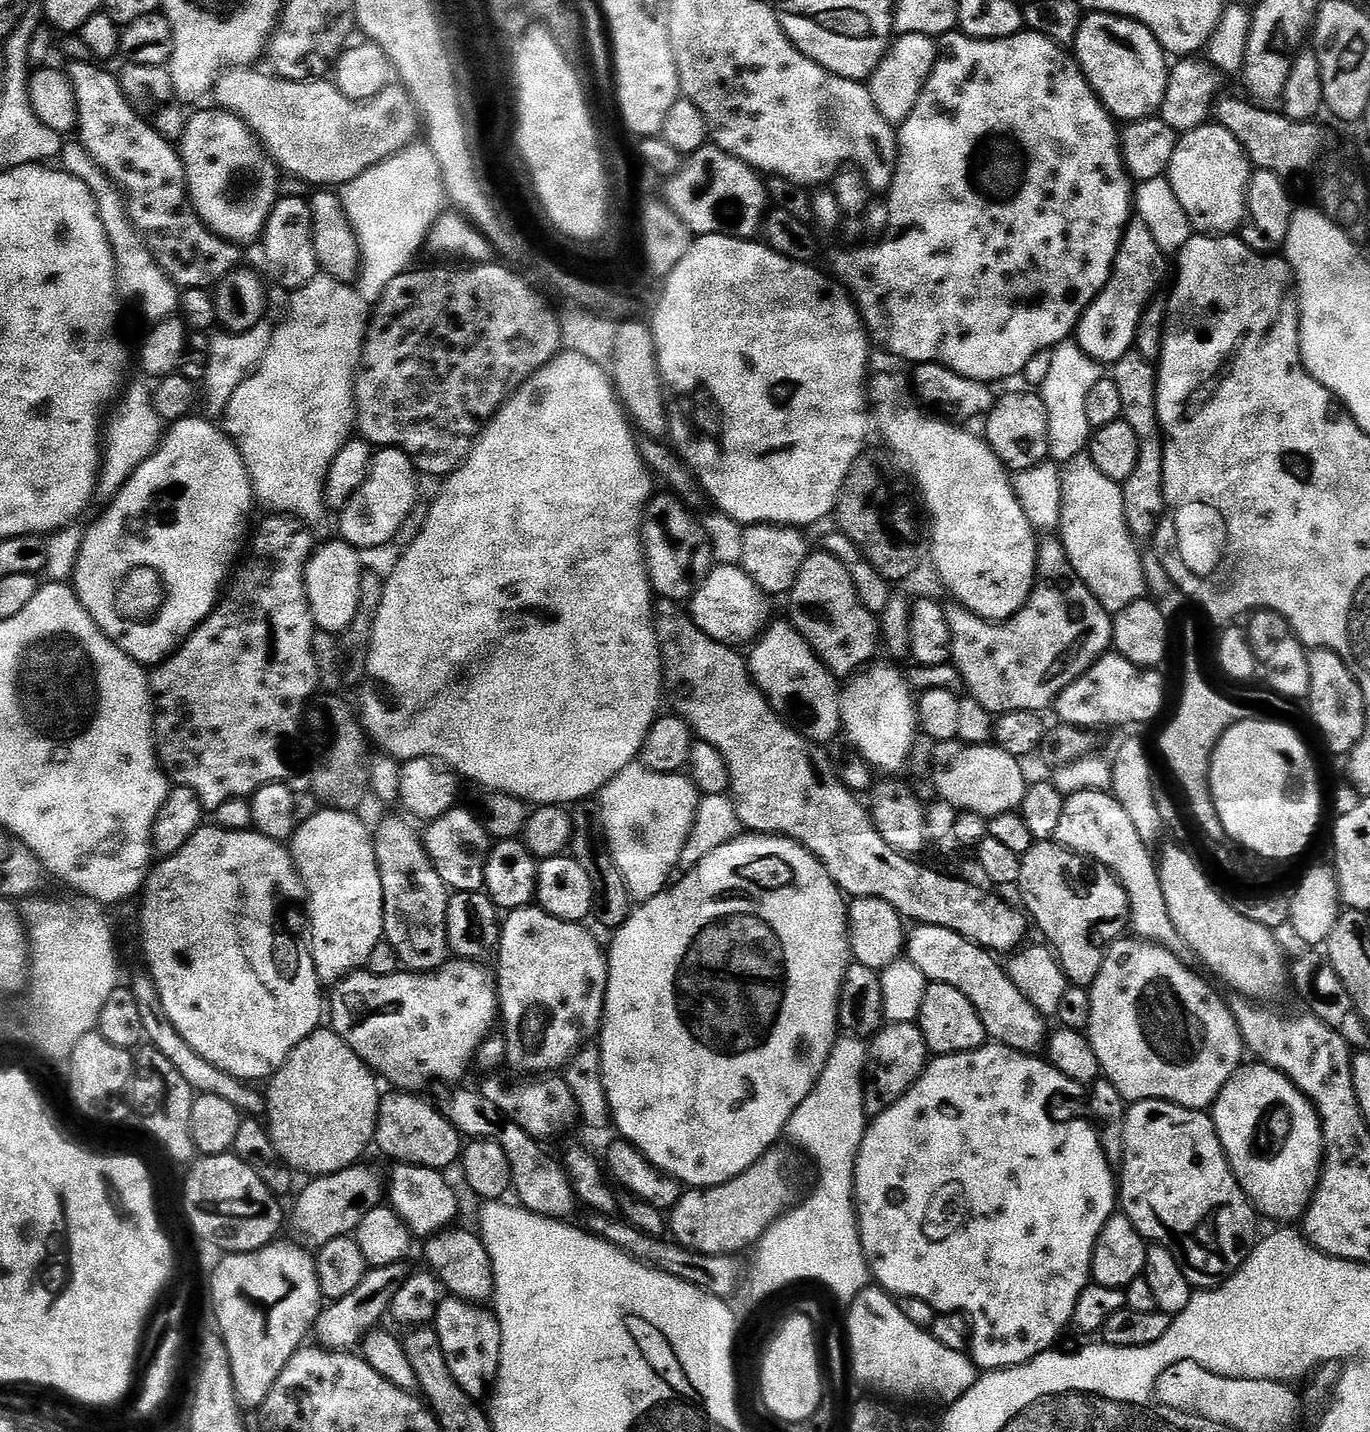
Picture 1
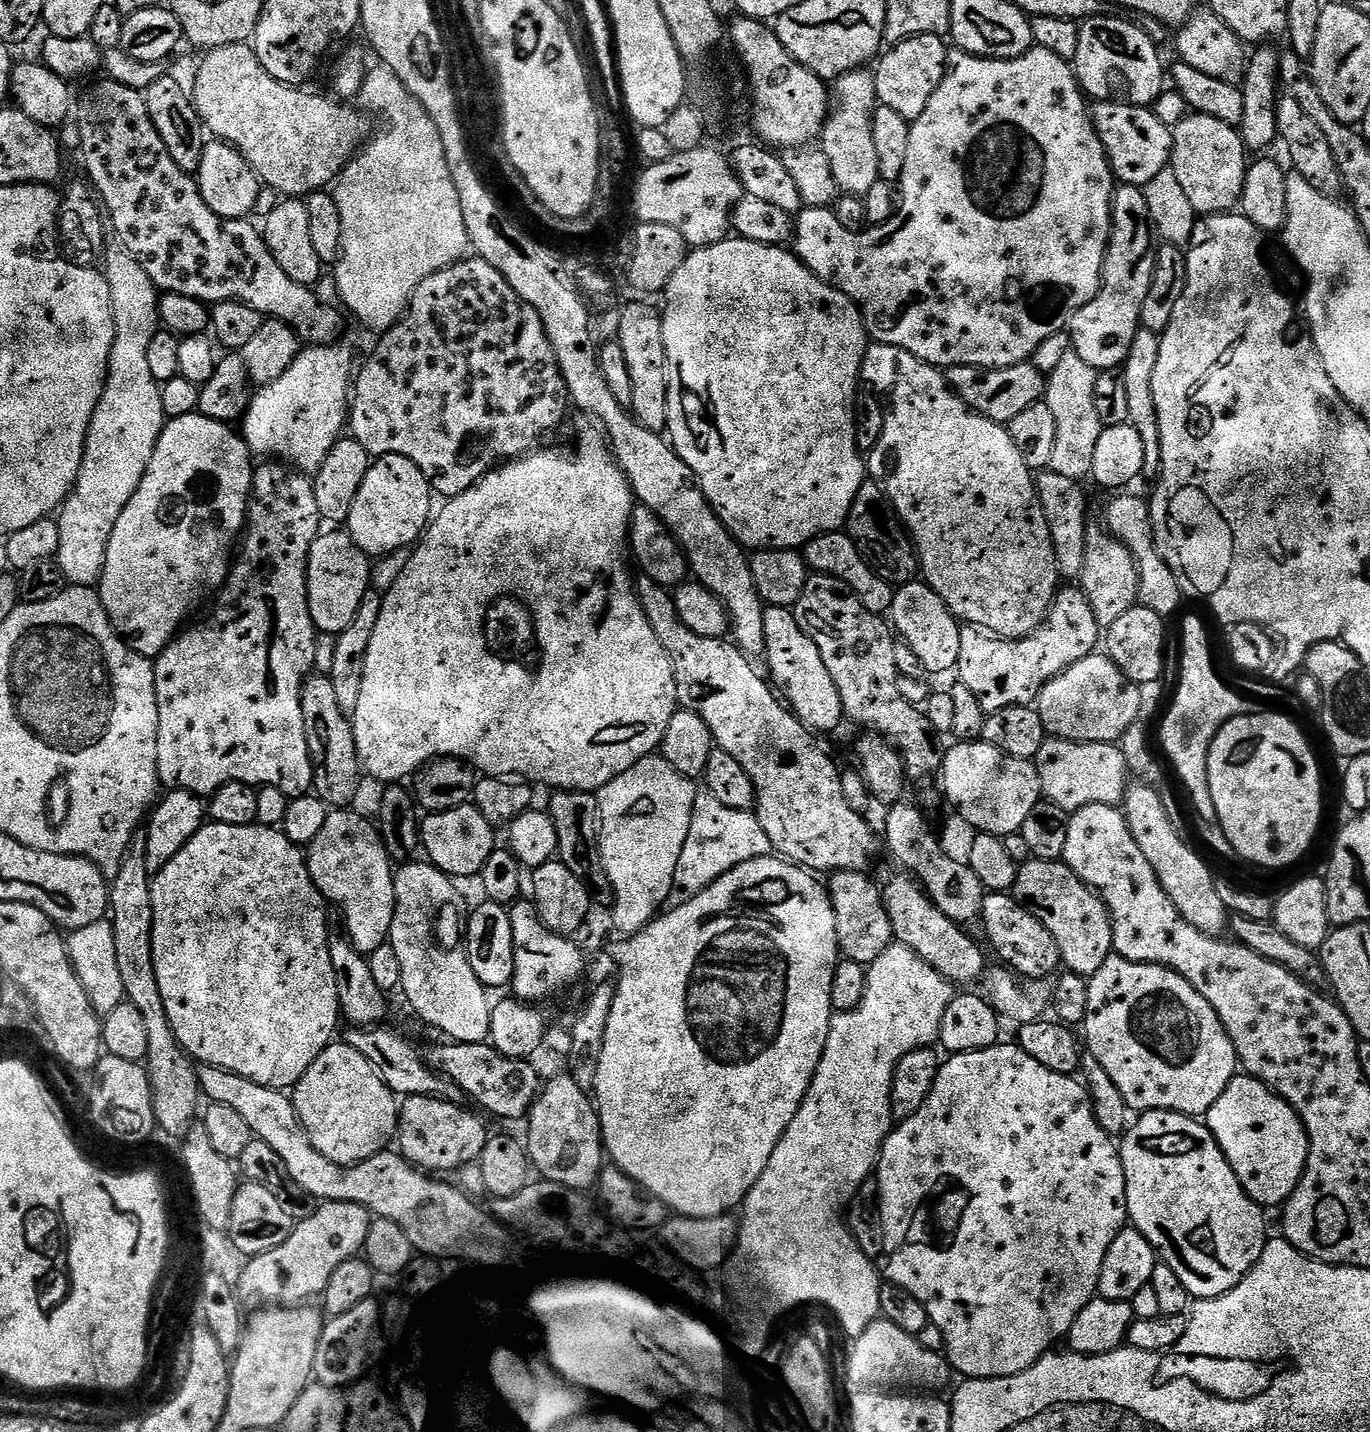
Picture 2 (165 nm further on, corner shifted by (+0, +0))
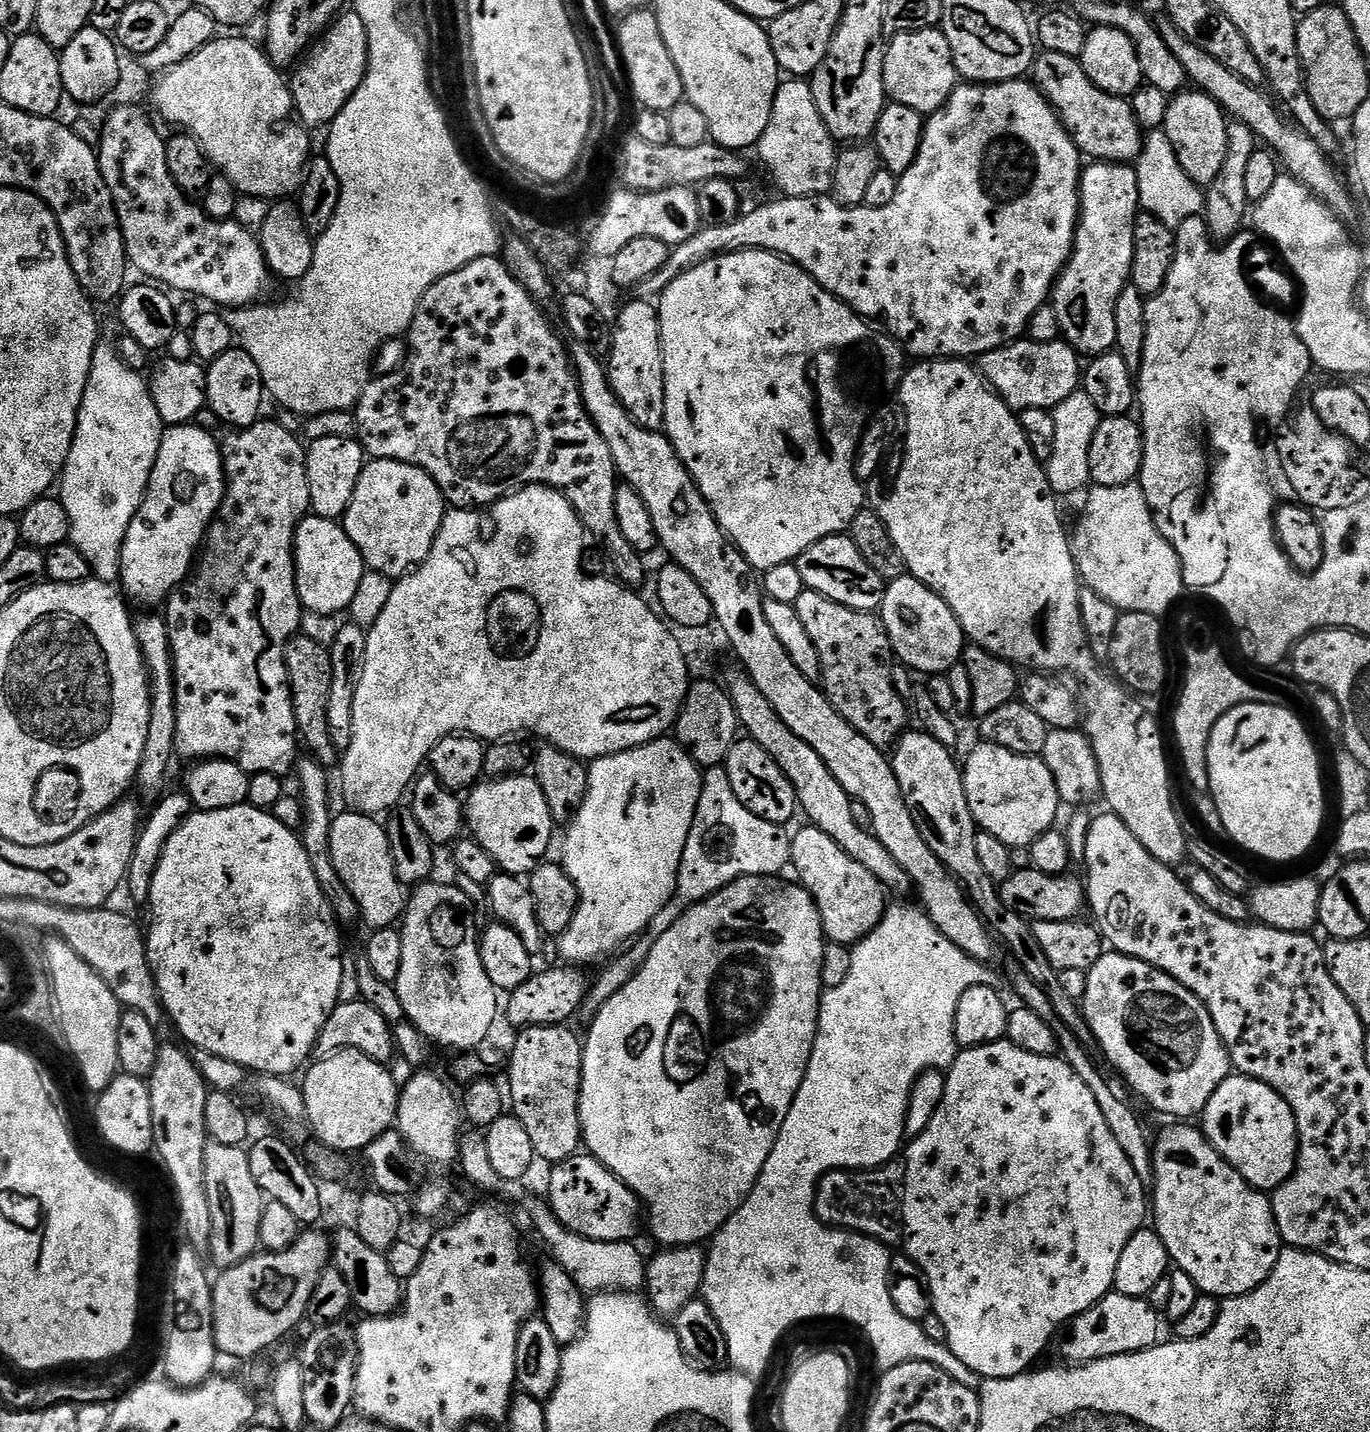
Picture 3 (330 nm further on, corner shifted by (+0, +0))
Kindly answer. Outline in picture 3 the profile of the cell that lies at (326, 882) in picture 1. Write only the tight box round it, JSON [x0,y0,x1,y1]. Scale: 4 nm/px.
[330,810,406,929]

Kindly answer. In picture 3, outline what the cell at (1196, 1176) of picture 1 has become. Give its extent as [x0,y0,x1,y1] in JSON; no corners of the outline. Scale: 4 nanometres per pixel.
[1150,1122,1282,1298]

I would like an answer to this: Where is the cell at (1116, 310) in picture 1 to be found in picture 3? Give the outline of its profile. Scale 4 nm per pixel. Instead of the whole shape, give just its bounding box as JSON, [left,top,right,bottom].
[1050,162,1142,358]

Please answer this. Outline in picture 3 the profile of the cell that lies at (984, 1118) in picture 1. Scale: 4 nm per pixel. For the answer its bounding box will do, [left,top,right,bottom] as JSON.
[902,1038,1150,1380]

